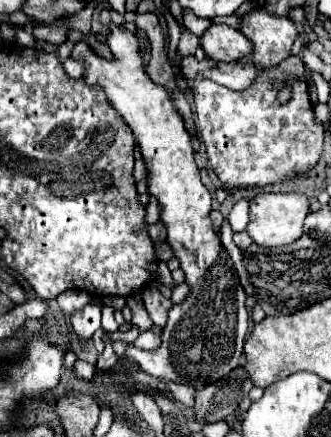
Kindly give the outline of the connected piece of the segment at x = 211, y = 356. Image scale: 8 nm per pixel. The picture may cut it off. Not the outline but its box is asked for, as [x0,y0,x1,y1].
[72,24,250,382]

